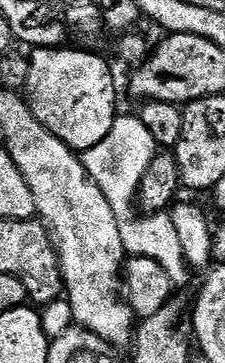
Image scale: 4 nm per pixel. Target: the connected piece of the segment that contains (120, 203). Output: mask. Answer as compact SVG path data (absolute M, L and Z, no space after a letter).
M124 116L117 117L116 123L114 124L114 128L110 133L106 136L106 140L102 140L102 144L98 144L94 148L90 148L89 150L83 151L82 161L85 169L88 172L88 177L91 178L98 188L102 188L102 192L106 196L106 200L110 200L110 208L114 208L114 219L117 223L124 222L124 235L122 235L122 241L124 243L125 251L129 255L135 256L138 254L146 255L150 258L155 258L157 260L169 260L168 258L177 258L177 260L183 259L184 254L182 252L182 246L180 246L178 242L177 229L174 228L174 220L172 219L171 213L161 212L161 213L149 213L147 215L146 220L148 222L139 222L138 219L132 218L132 206L134 210L134 203L137 201L137 190L140 187L140 182L147 174L147 169L150 168L151 161L154 160L156 154L158 153L158 147L156 145L156 141L154 140L154 136L150 136L150 131L146 128L146 124L142 124L142 120L138 116L132 116L132 118L124 118Z

